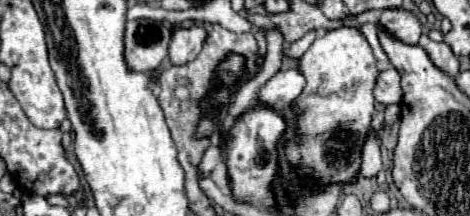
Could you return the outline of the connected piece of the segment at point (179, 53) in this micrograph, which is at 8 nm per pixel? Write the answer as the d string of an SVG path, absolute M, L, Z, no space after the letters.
M194 24L190 28L176 26L172 32L170 48L168 48L170 62L172 64L186 64L186 62L194 60L204 46L204 38L206 38L206 30L200 24Z

